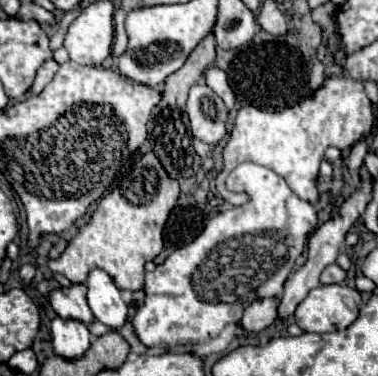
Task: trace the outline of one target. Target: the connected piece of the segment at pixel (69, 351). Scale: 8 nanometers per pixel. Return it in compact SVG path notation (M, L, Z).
M54 317L50 333L52 333L54 353L60 357L68 357L68 359L82 357L90 345L88 327L76 319Z

